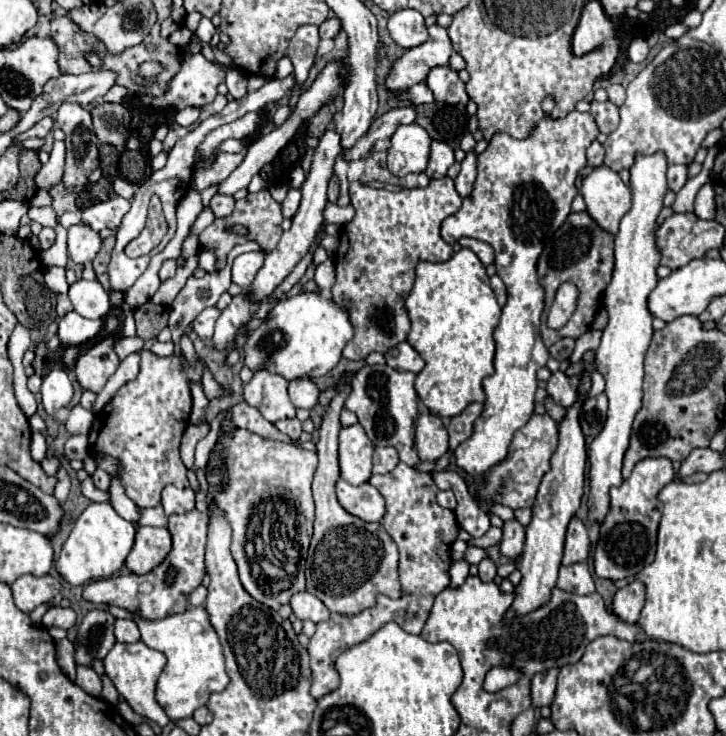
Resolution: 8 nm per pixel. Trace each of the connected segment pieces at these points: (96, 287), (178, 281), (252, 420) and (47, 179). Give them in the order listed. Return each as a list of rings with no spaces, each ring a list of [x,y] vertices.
[[[76,280],[68,292],[74,310],[84,318],[102,318],[110,312],[108,292],[98,280]]]
[[[190,256],[190,258],[186,260],[186,264],[178,268],[178,272],[176,272],[174,278],[170,278],[170,280],[166,280],[166,282],[160,284],[158,292],[152,296],[152,302],[154,302],[154,304],[166,304],[166,306],[172,304],[174,298],[176,298],[176,294],[182,290],[182,286],[186,284],[188,276],[190,276],[196,268],[198,268],[198,256]]]
[[[240,402],[232,408],[232,422],[238,428],[250,430],[262,438],[270,438],[270,440],[280,440],[280,442],[290,442],[290,438],[286,434],[282,434],[280,430],[274,428],[272,422],[268,422],[258,410],[252,410],[252,406],[248,406],[246,402]]]
[[[54,142],[54,148],[52,148],[52,152],[50,152],[48,164],[44,164],[44,166],[40,168],[40,172],[36,174],[36,178],[34,178],[38,188],[52,190],[52,186],[60,182],[60,178],[62,178],[62,174],[64,174],[64,156],[66,156],[64,142]]]

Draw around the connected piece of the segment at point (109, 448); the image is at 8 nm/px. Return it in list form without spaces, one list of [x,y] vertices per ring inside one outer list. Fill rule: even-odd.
[[[142,350],[142,362],[140,362],[140,374],[136,380],[124,384],[116,396],[102,408],[100,414],[96,414],[92,430],[90,430],[90,448],[92,452],[106,452],[108,456],[120,460],[120,472],[118,478],[122,480],[126,488],[126,496],[134,500],[138,506],[156,506],[160,504],[160,492],[166,484],[174,486],[188,486],[186,478],[186,466],[180,460],[180,438],[182,432],[188,426],[188,416],[192,410],[192,394],[188,382],[198,382],[202,378],[202,364],[196,362],[196,366],[190,366],[184,356],[168,356],[158,358],[150,350]]]

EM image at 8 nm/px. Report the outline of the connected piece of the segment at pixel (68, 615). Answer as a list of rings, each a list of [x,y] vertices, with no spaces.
[[[52,606],[52,608],[44,614],[42,624],[44,624],[46,628],[50,628],[50,626],[58,626],[58,628],[68,630],[68,628],[72,628],[72,626],[76,624],[76,612],[74,612],[72,608]]]

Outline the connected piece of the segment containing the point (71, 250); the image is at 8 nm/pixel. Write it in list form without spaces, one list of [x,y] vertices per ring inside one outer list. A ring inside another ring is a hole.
[[[88,224],[68,228],[68,256],[76,264],[92,262],[102,248],[102,238]]]

